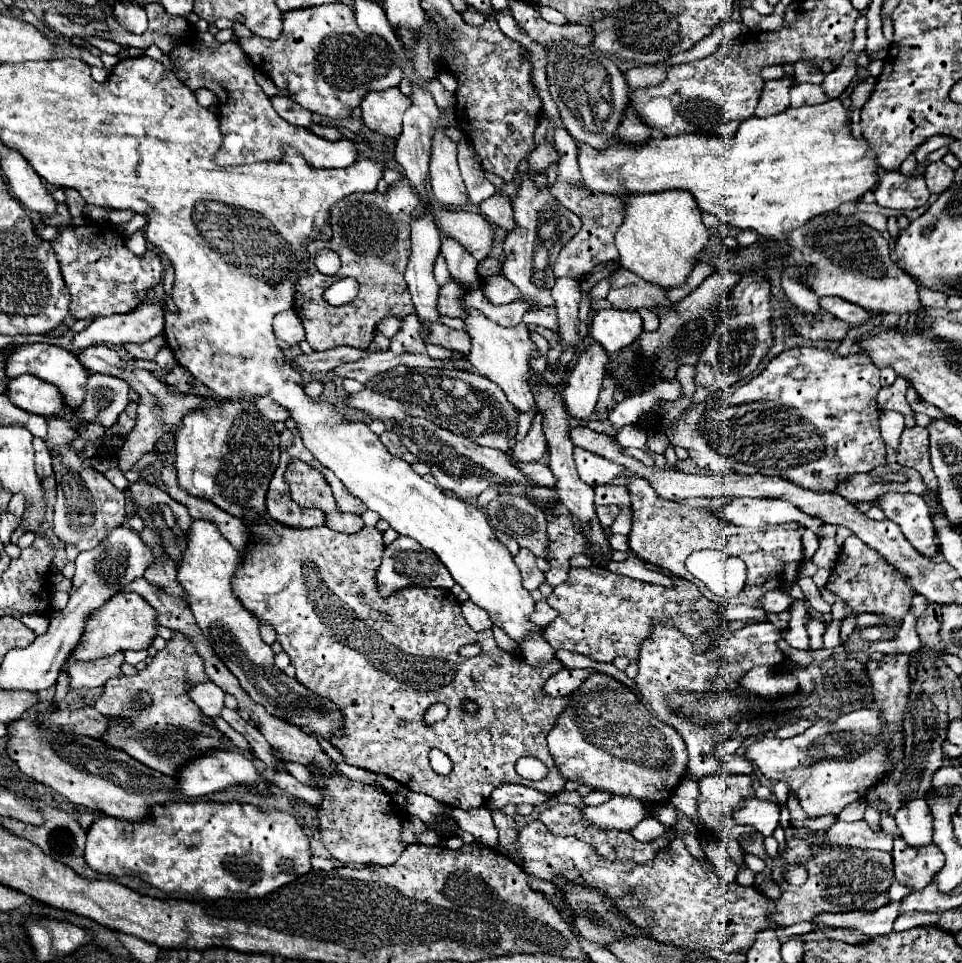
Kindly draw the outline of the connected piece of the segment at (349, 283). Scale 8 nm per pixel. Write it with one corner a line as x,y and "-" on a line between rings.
348,277
348,279
338,279
336,283
332,283
324,291
324,299
330,305
342,305
342,303
348,303
350,299
354,299
356,293
358,293
358,281

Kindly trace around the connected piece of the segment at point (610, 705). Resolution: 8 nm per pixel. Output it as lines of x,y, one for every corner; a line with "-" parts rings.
594,673
590,675
576,691
570,693
570,705
558,717
556,725
548,733
548,749
554,757
558,771
570,779
580,781
592,789
606,791
610,795
622,795
638,799
646,807
646,815
652,811
648,807
658,807
672,797
672,791
686,777
686,745
672,725
660,721
646,703
624,683
606,675

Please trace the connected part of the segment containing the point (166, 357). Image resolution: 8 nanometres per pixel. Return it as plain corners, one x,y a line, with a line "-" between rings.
162,347
162,349
160,349
160,353
156,355
156,363
158,363
158,367
160,367
160,369
166,369
166,371
170,371
170,369
176,365
176,359
174,359
174,353
172,353
172,349
168,349
168,347

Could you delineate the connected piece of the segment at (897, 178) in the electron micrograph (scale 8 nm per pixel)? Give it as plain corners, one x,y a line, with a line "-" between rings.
878,171
878,181
874,187
876,203
890,209
914,209
922,207
930,191
924,177
906,177
898,171

